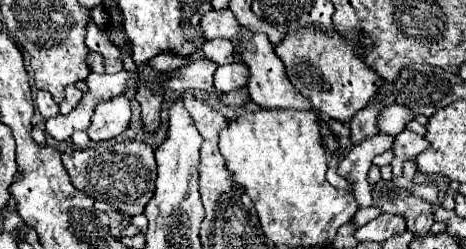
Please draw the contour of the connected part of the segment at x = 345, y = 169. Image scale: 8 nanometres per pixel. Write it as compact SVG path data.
M378 132L376 136L370 136L368 140L360 140L360 143L348 152L348 156L338 166L338 174L344 176L352 184L352 192L354 192L354 198L360 204L360 208L376 206L372 200L370 188L368 188L366 174L372 166L372 158L376 154L390 150L392 142L394 142L394 136Z

